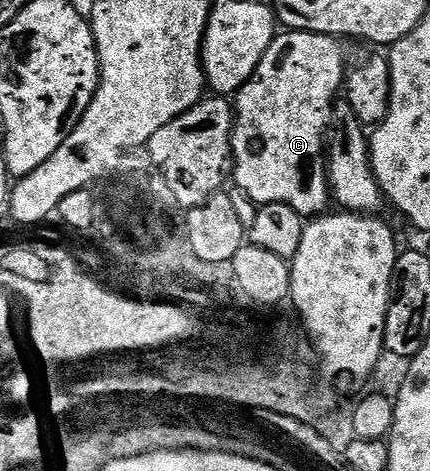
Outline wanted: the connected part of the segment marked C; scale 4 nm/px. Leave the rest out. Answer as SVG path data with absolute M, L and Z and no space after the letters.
M284 30L276 34L253 77L249 77L246 85L234 96L235 129L231 133L233 183L255 204L284 203L297 209L297 213L304 217L318 217L328 210L327 202L330 204L333 196L331 184L327 181L325 136L331 126L331 112L344 90L349 70L347 51L343 47L346 46L331 35Z

